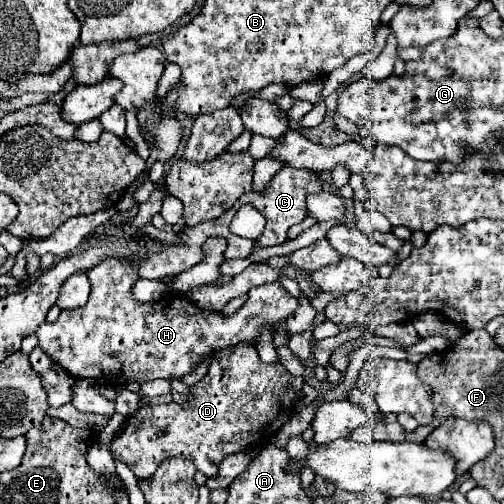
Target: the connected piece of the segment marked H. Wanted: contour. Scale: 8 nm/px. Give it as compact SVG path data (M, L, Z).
M107 259L91 273L89 301L81 309L61 311L55 323L43 323L35 331L39 347L71 377L109 379L119 387L131 379L145 383L149 379L183 377L193 371L207 355L237 345L241 341L257 343L257 327L285 321L297 307L297 299L281 283L259 285L251 289L247 303L233 315L207 313L193 305L185 295L167 295L161 301L141 303L131 297L131 287L139 279L137 265L129 261Z

